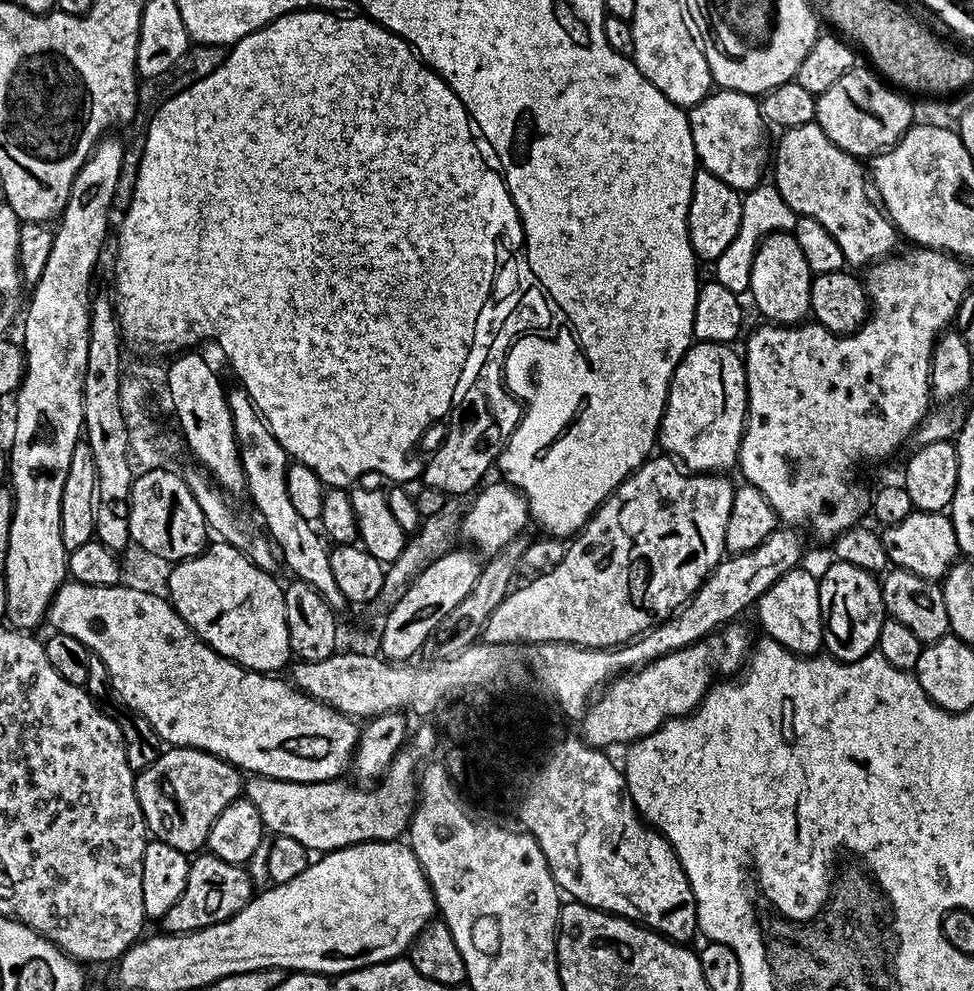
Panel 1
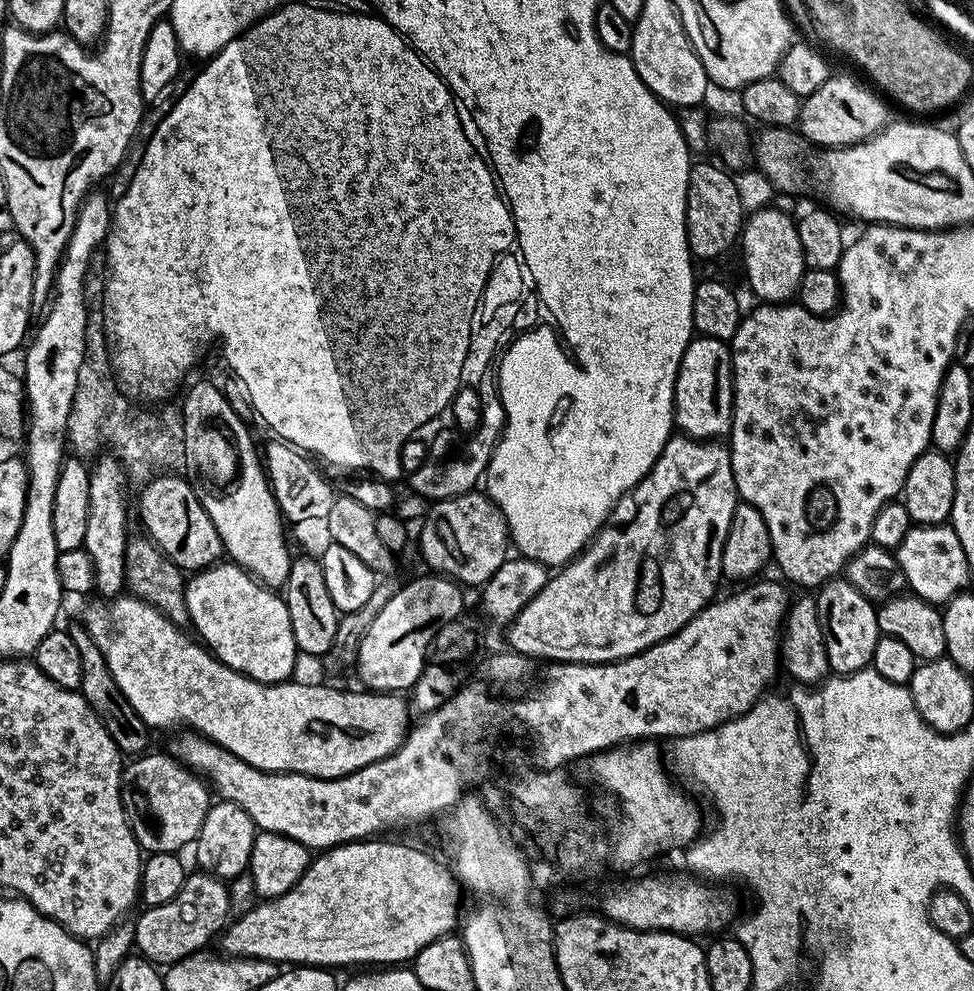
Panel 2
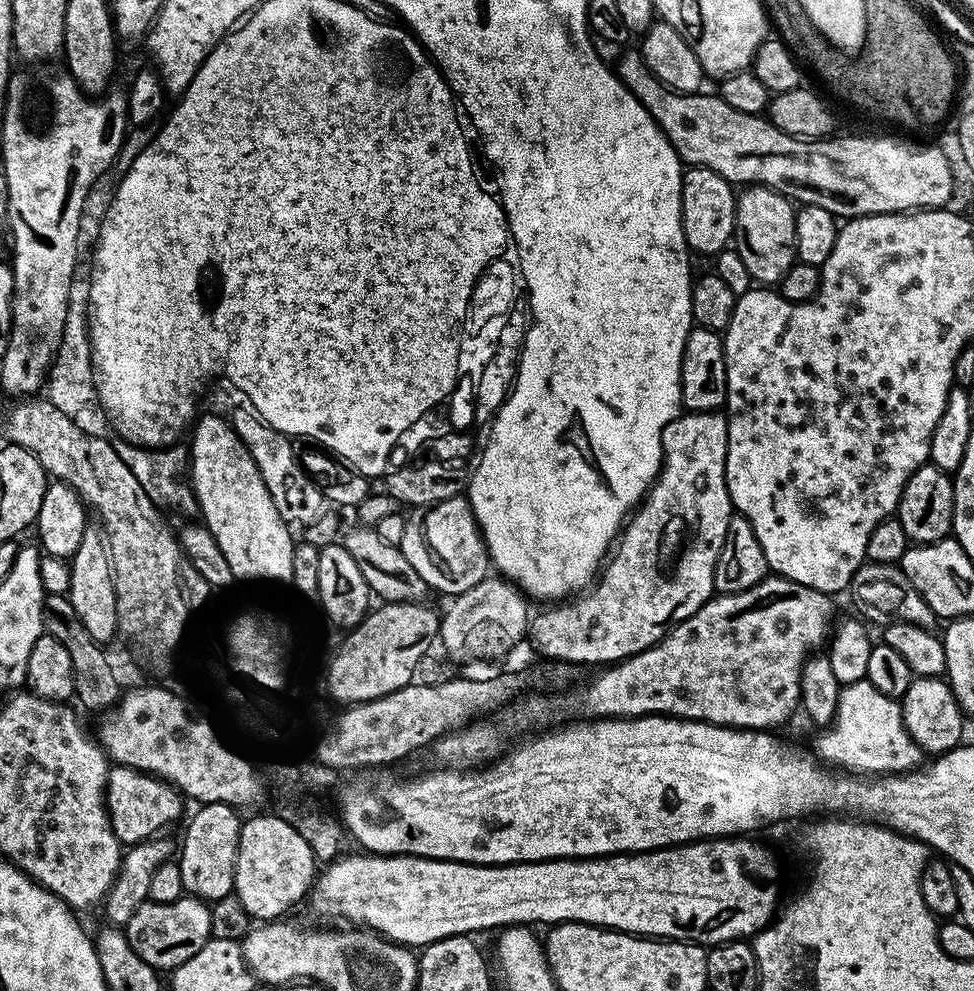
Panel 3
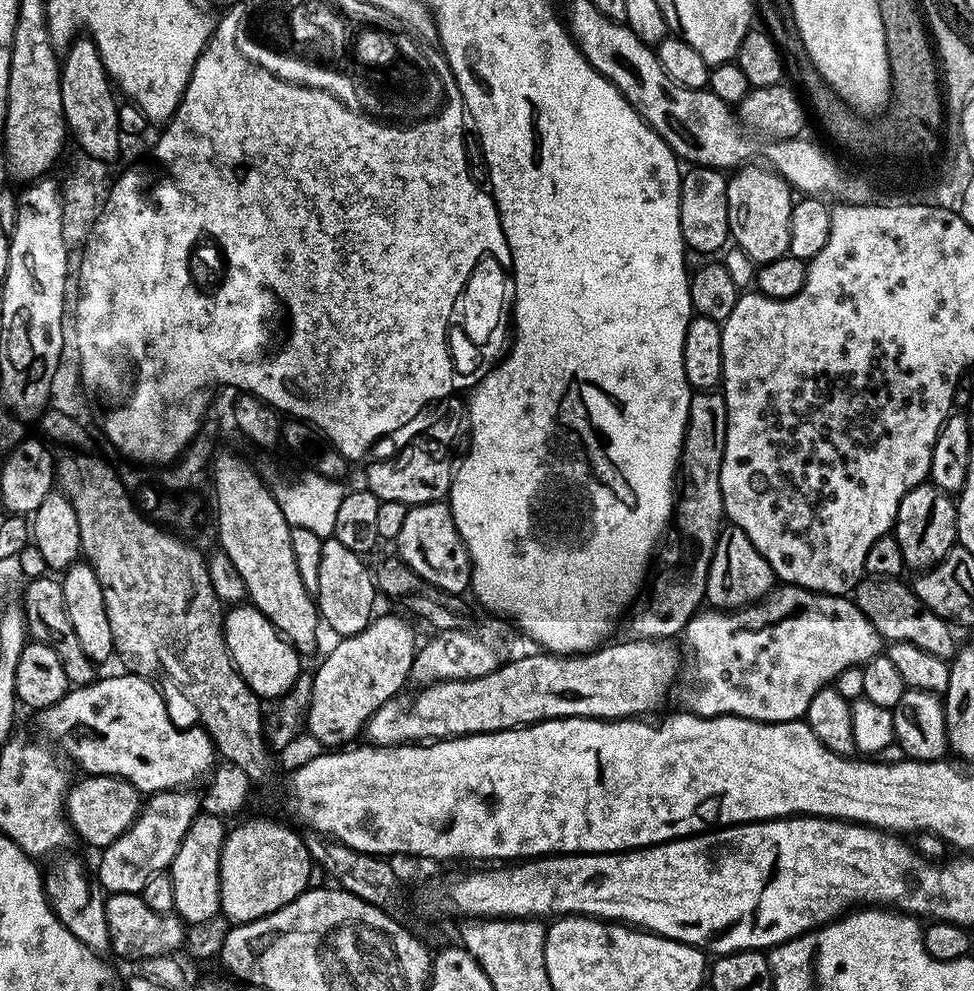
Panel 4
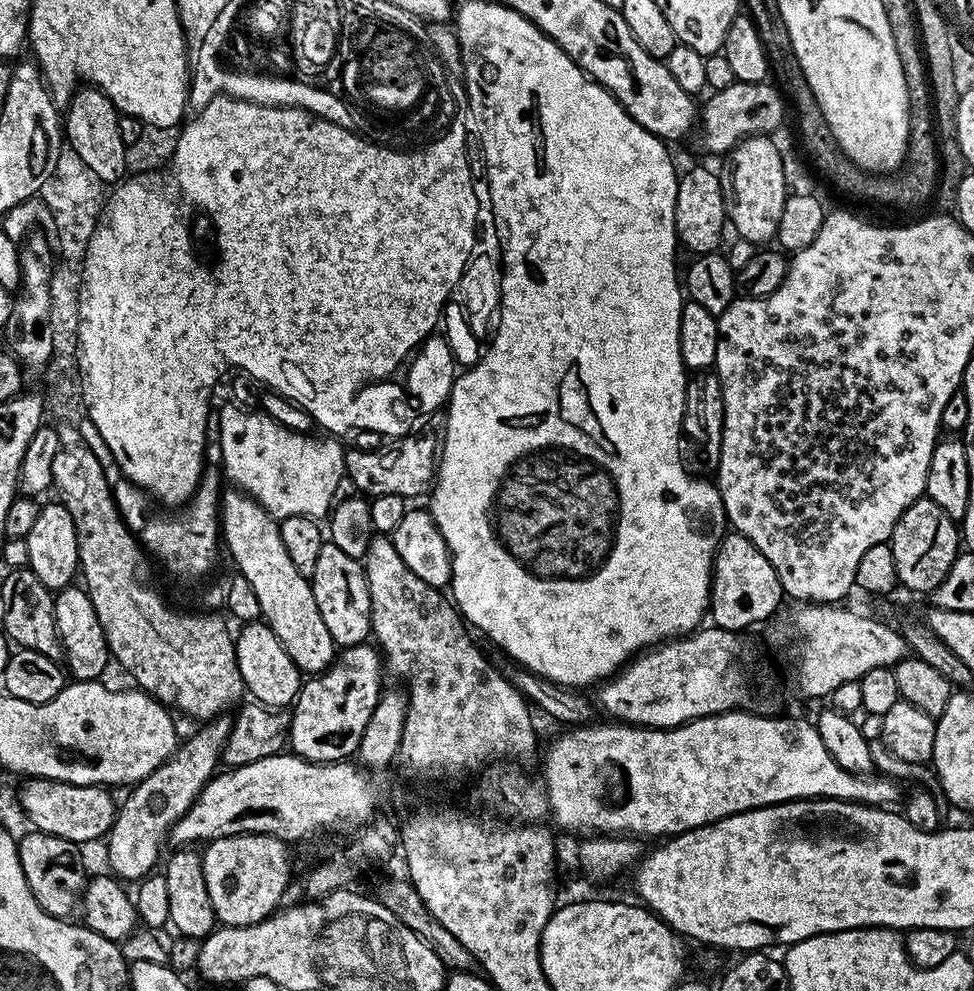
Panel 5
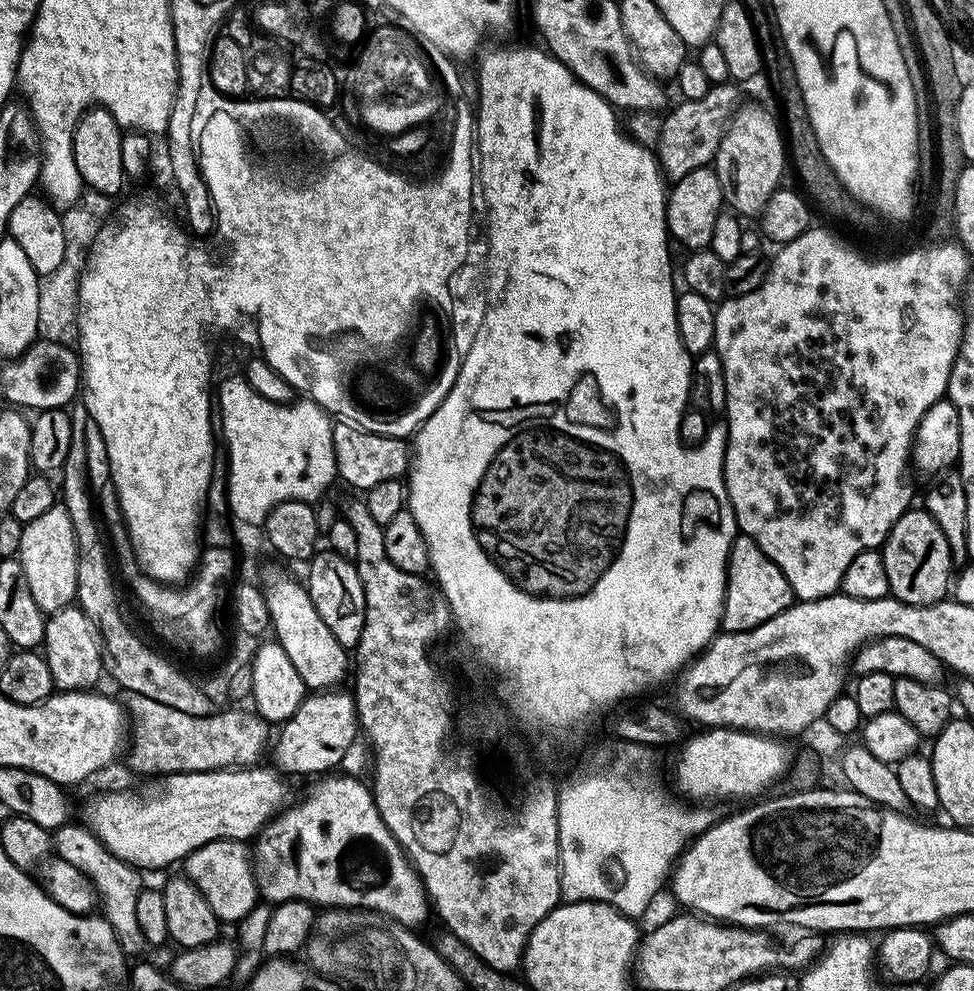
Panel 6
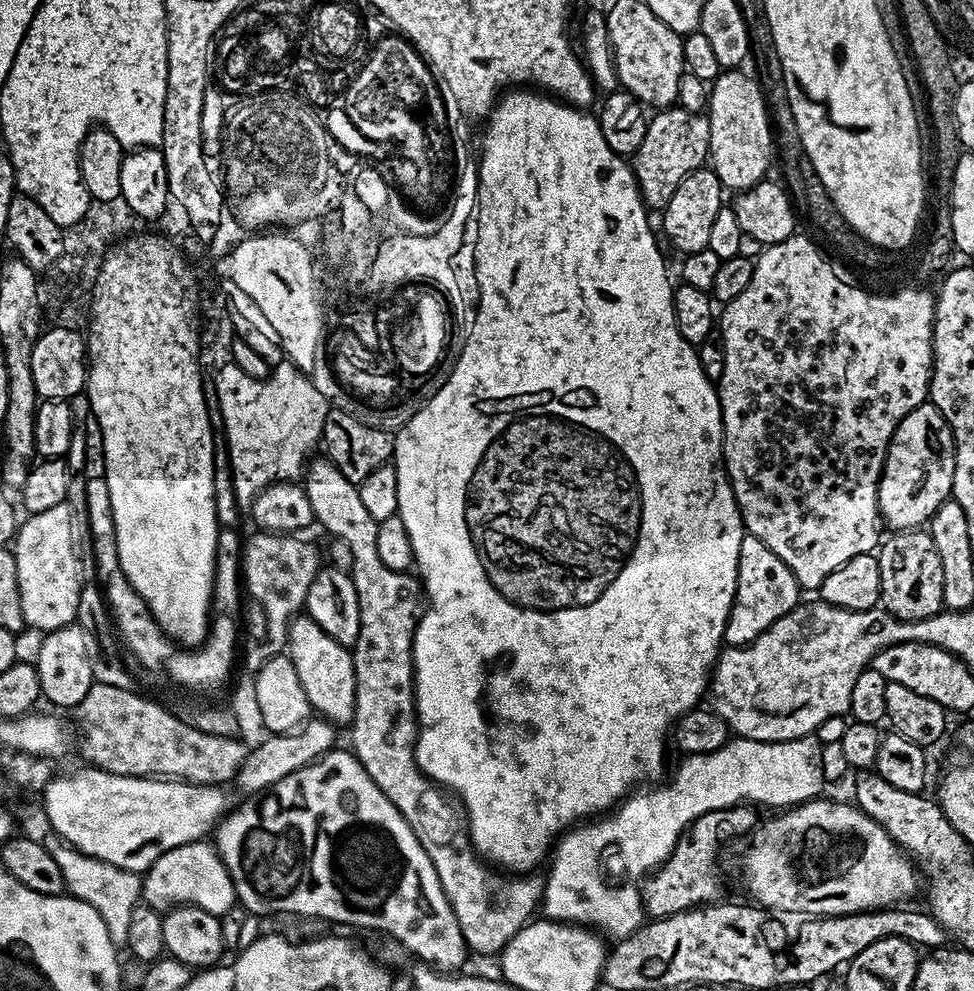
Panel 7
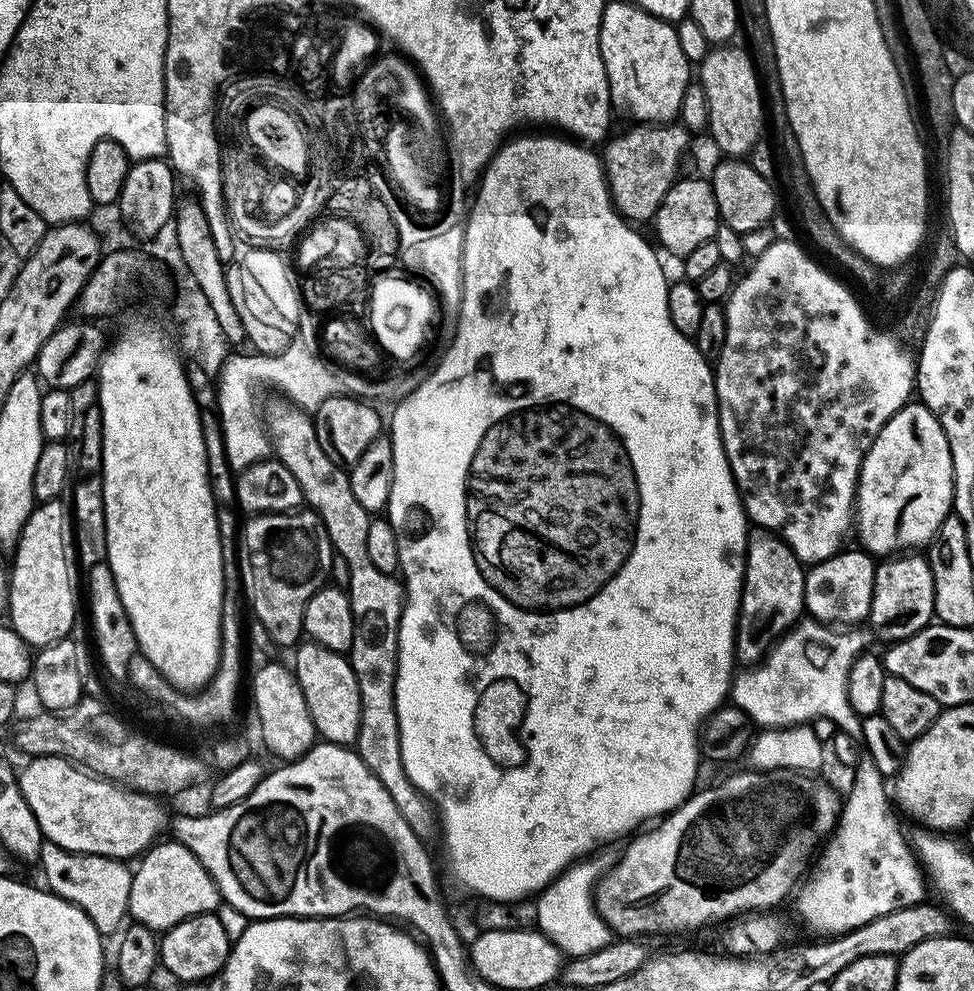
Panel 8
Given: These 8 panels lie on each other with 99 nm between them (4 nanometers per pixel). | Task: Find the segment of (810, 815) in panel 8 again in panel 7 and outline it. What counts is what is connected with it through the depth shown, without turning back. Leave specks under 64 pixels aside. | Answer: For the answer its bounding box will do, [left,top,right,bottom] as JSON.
[642,806,758,918]

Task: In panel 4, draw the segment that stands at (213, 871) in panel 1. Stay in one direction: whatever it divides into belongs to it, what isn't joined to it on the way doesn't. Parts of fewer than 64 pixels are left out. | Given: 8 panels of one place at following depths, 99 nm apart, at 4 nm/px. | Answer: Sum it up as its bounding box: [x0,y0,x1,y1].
[105,893,186,962]

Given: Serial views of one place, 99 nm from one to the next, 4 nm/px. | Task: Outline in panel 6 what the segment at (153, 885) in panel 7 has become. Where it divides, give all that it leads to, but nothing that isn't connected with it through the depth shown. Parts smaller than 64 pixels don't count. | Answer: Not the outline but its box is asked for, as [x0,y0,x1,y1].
[182,840,258,922]

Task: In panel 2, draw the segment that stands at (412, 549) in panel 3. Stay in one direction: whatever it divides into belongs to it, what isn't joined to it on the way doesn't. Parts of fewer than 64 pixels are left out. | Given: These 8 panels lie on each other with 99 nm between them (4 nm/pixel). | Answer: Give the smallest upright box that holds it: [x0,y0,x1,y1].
[419,490,510,586]

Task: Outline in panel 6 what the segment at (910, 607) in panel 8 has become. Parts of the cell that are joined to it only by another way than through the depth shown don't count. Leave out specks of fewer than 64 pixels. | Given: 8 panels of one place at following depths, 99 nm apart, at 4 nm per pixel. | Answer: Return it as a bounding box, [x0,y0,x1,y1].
[882,507,954,606]

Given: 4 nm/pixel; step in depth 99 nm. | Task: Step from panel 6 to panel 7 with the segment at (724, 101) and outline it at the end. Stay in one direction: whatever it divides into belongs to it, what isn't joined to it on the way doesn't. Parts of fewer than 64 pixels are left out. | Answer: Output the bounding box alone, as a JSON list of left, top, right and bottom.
[630,106,710,210]

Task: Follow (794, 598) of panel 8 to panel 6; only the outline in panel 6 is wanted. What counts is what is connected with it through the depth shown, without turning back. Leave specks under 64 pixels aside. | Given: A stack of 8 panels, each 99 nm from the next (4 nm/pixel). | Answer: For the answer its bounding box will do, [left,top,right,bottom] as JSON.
[720,534,794,632]

